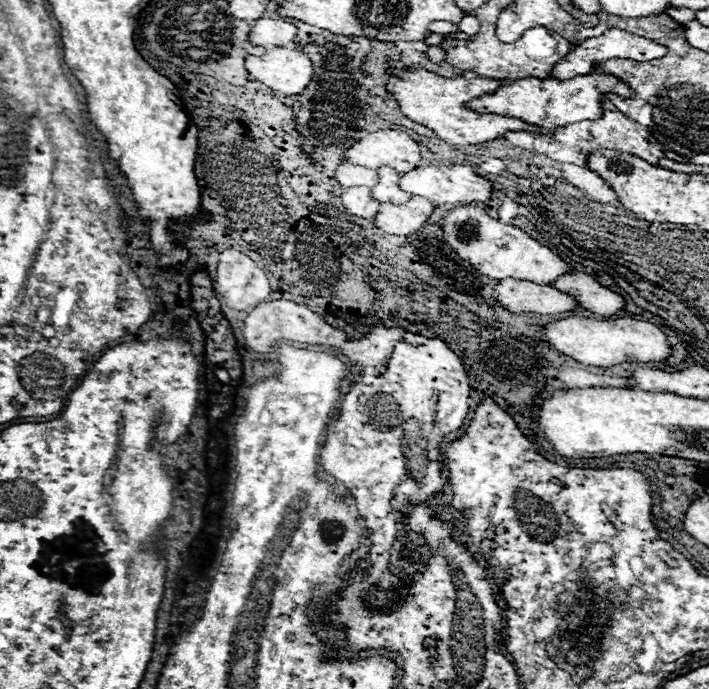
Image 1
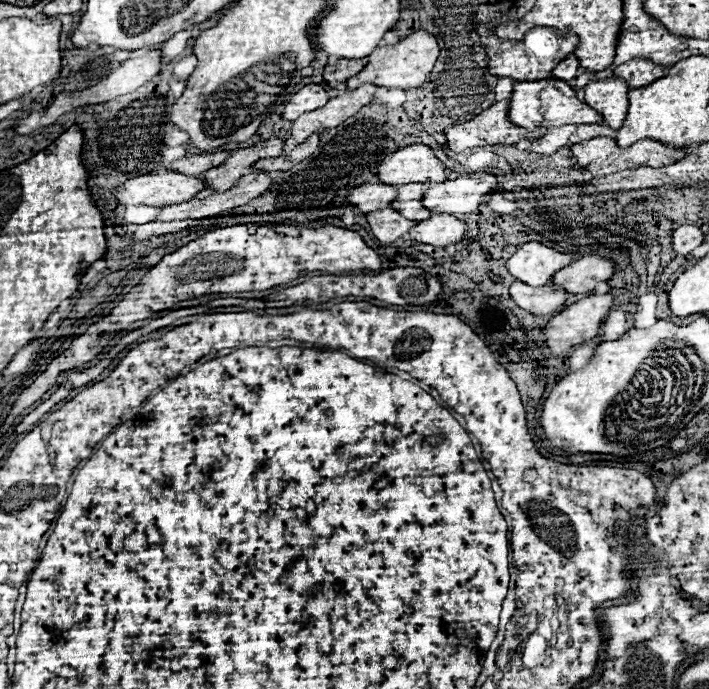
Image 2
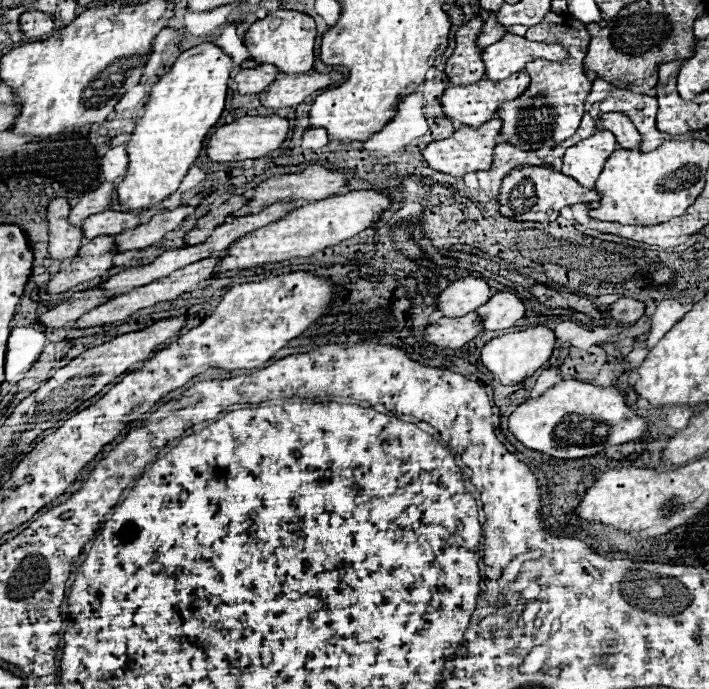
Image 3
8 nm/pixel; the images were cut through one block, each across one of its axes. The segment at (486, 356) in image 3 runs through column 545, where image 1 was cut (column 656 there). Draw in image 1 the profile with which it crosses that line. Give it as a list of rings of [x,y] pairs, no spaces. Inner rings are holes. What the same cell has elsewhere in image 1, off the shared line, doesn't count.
[[[564,318],[552,322],[542,328],[548,342],[562,354],[574,358],[586,366],[612,368],[624,362],[648,362],[660,364],[670,358],[672,346],[668,336],[652,322],[632,320],[632,318],[616,318],[616,320],[594,320],[594,318]]]

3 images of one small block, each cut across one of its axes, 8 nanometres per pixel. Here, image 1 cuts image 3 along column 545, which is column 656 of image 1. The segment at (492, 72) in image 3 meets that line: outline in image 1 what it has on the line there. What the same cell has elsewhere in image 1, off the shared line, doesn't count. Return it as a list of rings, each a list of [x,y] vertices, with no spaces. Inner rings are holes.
[[[608,28],[602,36],[584,40],[580,46],[576,46],[574,52],[570,52],[566,58],[562,58],[558,62],[558,66],[554,66],[552,78],[556,78],[556,80],[568,80],[568,78],[574,78],[574,76],[592,74],[592,72],[596,72],[598,62],[606,62],[610,58],[628,58],[628,60],[646,62],[646,60],[662,58],[664,54],[666,54],[666,46],[656,44],[654,40],[646,40],[642,36],[634,36],[634,34],[630,34],[626,30],[620,30],[620,28]]]

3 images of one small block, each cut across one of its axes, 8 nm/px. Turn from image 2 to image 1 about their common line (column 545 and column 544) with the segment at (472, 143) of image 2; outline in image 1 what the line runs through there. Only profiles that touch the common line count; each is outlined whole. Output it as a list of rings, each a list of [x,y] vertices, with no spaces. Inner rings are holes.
[[[406,70],[402,78],[390,78],[388,92],[396,96],[400,110],[414,122],[428,126],[434,130],[444,142],[456,144],[456,146],[470,146],[470,144],[482,144],[490,140],[502,138],[506,132],[526,130],[534,134],[548,134],[548,130],[538,126],[528,126],[526,122],[518,122],[518,118],[502,118],[494,114],[474,114],[472,110],[466,110],[466,102],[472,98],[480,98],[484,94],[492,94],[498,88],[502,88],[506,82],[494,82],[490,78],[444,78],[428,70]]]

